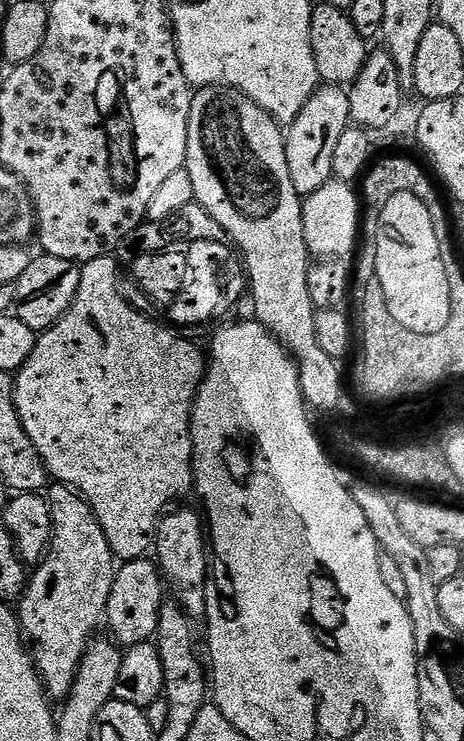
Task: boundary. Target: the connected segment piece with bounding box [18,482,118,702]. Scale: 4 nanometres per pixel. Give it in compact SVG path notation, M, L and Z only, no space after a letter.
M53 483L47 489L46 499L52 519L52 543L48 545L44 559L35 565L28 587L18 601L18 619L21 633L30 649L32 662L36 665L36 672L44 684L44 691L53 701L60 702L70 694L84 652L97 635L96 627L99 624L101 627L105 619L118 561L112 555L110 542L106 542L106 534L94 510L75 488L68 484Z

